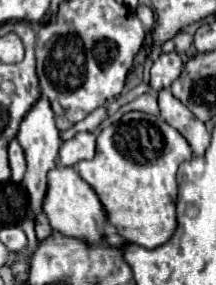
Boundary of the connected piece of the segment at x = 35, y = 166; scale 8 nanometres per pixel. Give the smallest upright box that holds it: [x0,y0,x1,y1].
[16,97,62,216]

